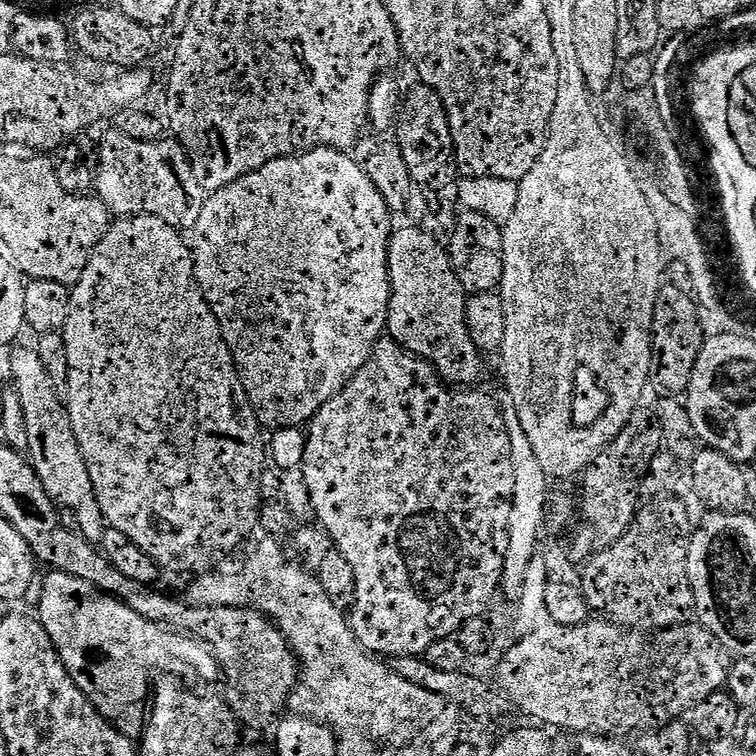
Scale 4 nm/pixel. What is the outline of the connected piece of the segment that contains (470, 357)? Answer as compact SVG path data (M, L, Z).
M397 227L388 243L388 273L392 293L388 307L387 335L397 344L403 344L407 352L413 352L428 361L440 375L440 379L449 385L475 385L476 379L484 372L485 357L474 346L474 342L470 342L470 330L466 330L468 296L454 274L447 247L420 228Z

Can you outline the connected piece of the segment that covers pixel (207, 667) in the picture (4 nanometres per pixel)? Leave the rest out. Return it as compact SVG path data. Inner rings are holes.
M49 571L39 585L40 612L38 619L54 642L60 661L66 666L74 686L113 724L123 736L136 742L144 735L144 725L150 715L150 693L154 688L152 671L167 660L177 660L193 668L206 683L218 680L218 665L214 652L206 642L173 632L160 624L134 614L130 606L70 574Z

